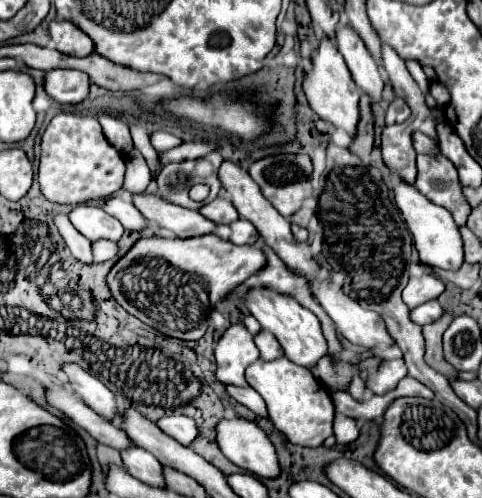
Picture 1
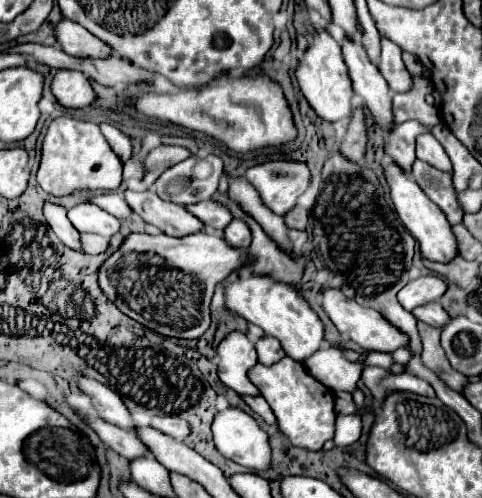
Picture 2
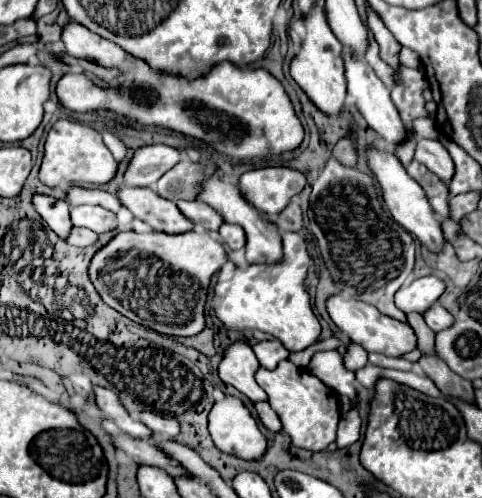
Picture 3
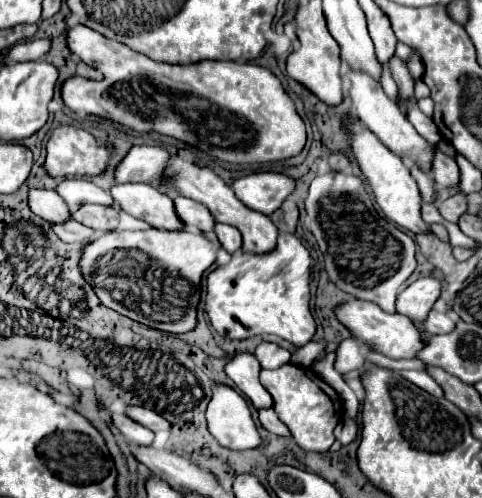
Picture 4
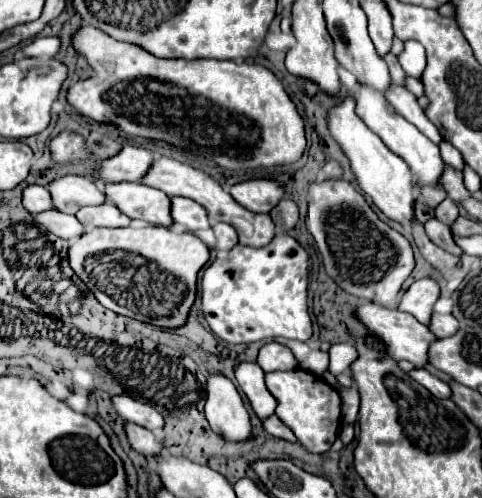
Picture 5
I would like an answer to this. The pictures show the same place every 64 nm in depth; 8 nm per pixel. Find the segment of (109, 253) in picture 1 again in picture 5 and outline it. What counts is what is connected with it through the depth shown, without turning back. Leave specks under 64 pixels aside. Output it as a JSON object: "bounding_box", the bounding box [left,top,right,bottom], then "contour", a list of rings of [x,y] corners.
{"bounding_box":[34,210,84,240],"contour":[[[48,210],[48,212],[34,214],[34,224],[40,230],[50,232],[54,236],[60,236],[64,240],[74,240],[74,238],[84,234],[84,226],[74,216],[62,214],[58,210]]]}

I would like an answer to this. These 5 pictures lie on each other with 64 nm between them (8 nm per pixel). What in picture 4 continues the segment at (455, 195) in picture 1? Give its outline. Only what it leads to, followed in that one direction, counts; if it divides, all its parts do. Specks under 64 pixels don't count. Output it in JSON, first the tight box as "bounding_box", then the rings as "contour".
{"bounding_box":[411,168,434,202],"contour":[[[411,168],[411,174],[420,188],[420,196],[424,202],[434,202],[434,180],[429,171],[422,170],[422,168]]]}

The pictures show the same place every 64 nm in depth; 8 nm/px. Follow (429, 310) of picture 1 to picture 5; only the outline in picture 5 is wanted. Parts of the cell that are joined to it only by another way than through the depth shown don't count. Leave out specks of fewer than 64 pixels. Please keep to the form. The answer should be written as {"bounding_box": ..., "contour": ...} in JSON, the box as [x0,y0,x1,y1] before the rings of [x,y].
{"bounding_box":[428,314,460,338],"contour":[[[434,314],[432,322],[428,326],[438,338],[448,338],[452,334],[456,334],[456,330],[460,328],[460,322],[454,316],[442,316],[442,314]]]}

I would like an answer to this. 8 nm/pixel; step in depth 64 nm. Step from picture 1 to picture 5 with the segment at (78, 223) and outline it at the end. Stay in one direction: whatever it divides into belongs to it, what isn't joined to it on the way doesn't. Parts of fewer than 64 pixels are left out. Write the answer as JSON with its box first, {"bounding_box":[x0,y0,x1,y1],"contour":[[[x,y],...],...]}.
{"bounding_box":[76,202,130,228],"contour":[[[104,202],[98,206],[86,206],[76,212],[76,218],[82,226],[94,228],[94,226],[108,226],[108,228],[120,228],[130,226],[130,218],[124,216],[114,204]]]}

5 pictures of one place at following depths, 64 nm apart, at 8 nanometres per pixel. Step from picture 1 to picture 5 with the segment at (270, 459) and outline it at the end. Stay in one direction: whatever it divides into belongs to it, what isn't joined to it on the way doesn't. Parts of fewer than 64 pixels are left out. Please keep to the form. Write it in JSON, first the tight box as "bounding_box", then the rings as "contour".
{"bounding_box":[204,372,250,440],"contour":[[[210,372],[206,394],[204,412],[210,428],[226,440],[246,440],[250,436],[250,416],[232,380],[220,372]]]}

